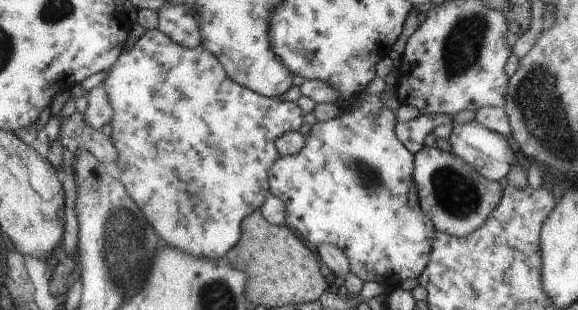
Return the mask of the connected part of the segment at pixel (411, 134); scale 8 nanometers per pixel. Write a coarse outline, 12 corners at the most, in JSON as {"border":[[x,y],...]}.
{"border":[[420,114],[398,122],[394,136],[410,153],[437,126],[452,122],[448,114]]}

